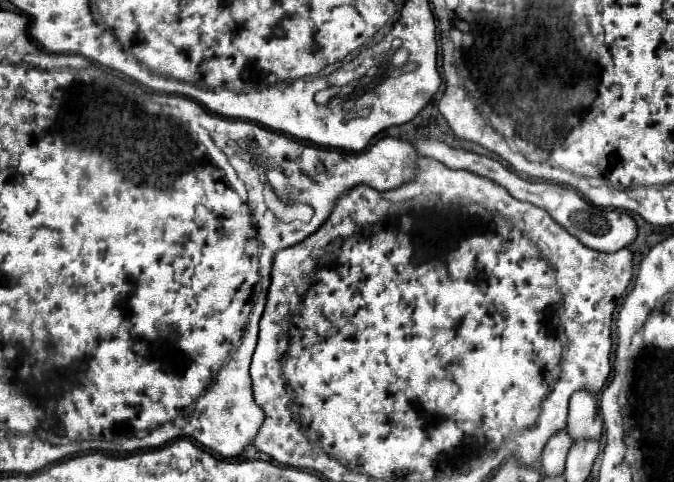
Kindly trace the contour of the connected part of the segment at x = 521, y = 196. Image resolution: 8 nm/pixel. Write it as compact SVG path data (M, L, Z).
M418 138L412 142L412 146L416 148L418 154L422 156L430 156L442 164L446 164L448 168L456 168L456 170L470 170L476 172L480 176L486 176L494 182L498 182L500 186L504 186L516 200L524 200L530 202L538 208L544 208L562 228L566 228L572 236L576 236L584 246L598 250L598 252L618 252L620 248L626 248L634 242L636 238L636 222L630 214L622 212L622 210L608 210L608 208L600 208L600 206L592 206L590 202L586 202L580 194L576 194L570 188L558 186L558 184L550 184L550 182L532 182L532 180L524 180L520 176L516 176L512 170L508 170L506 166L502 166L498 160L492 160L488 156L478 156L474 152L468 150L456 150L440 140L430 140L430 138Z

